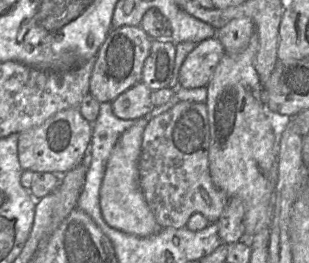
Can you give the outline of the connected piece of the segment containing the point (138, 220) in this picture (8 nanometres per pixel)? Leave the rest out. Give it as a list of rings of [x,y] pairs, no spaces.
[[[145,117],[133,121],[135,124],[121,134],[109,156],[100,188],[100,208],[109,227],[126,234],[147,237],[158,233],[162,228],[147,205],[138,181],[142,135],[148,121]]]

